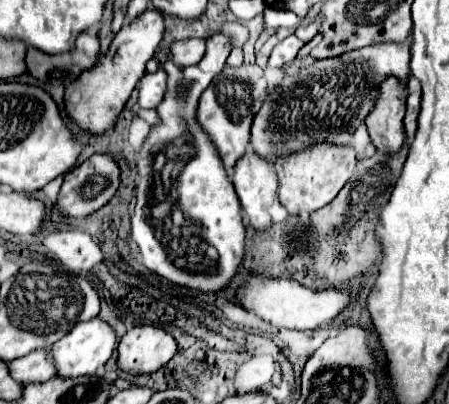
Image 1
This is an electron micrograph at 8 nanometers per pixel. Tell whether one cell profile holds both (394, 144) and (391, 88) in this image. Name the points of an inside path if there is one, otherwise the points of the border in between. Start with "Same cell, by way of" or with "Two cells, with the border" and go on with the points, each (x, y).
Same cell, by way of (392, 115)

